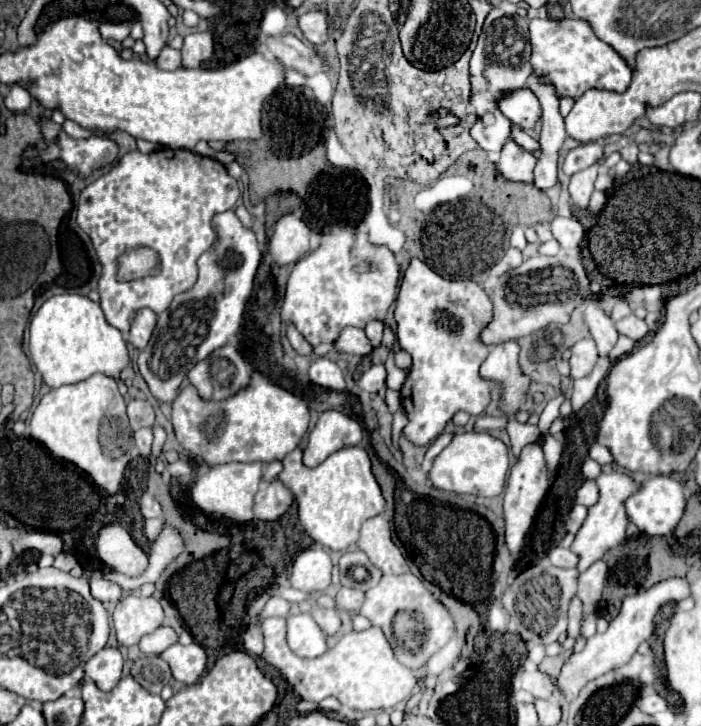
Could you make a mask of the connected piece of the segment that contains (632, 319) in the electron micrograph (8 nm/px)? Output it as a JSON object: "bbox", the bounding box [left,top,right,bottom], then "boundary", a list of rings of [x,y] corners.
{"bbox":[616,313,648,341],"boundary":[[[630,313],[628,317],[624,317],[624,319],[620,319],[618,323],[616,323],[616,329],[618,329],[618,333],[620,335],[626,335],[626,337],[630,337],[630,339],[634,339],[634,341],[640,341],[644,335],[648,335],[648,325],[646,325],[646,321],[644,319],[640,319],[640,317],[636,317],[634,313]]]}

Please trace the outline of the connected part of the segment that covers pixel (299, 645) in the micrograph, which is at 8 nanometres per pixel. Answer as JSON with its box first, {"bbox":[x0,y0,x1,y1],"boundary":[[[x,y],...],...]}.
{"bbox":[286,613,328,657],"boundary":[[[308,613],[286,619],[286,641],[298,657],[320,657],[328,649],[324,631]]]}

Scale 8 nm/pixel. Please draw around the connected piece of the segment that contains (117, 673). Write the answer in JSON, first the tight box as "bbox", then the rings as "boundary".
{"bbox":[84,647,124,691],"boundary":[[[104,647],[84,667],[86,677],[92,679],[102,691],[110,691],[112,687],[116,687],[116,683],[122,677],[122,669],[124,657],[116,647]]]}

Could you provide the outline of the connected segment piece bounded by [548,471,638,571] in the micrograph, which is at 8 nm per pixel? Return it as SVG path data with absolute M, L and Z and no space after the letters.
M600 473L596 477L596 483L600 487L600 501L588 509L588 517L584 521L584 525L580 527L580 531L576 533L574 537L574 543L572 543L572 551L570 549L564 549L564 547L554 547L550 549L548 553L548 559L552 561L552 565L556 567L576 567L578 563L578 571L586 571L592 563L600 561L604 557L604 553L620 543L624 543L624 535L626 535L626 525L628 525L628 515L624 511L624 501L628 495L632 495L638 485L626 475L626 473Z

